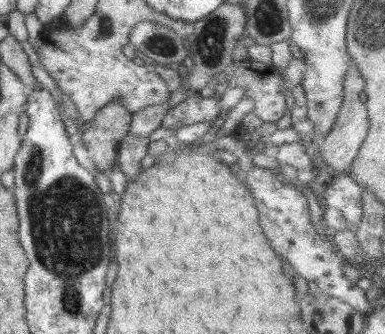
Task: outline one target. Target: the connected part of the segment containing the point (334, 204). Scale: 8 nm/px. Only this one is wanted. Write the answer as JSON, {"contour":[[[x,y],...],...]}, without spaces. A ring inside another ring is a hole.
{"contour":[[[336,175],[327,185],[324,200],[330,208],[338,209],[347,220],[349,230],[359,227],[362,218],[362,188],[349,175]]]}

